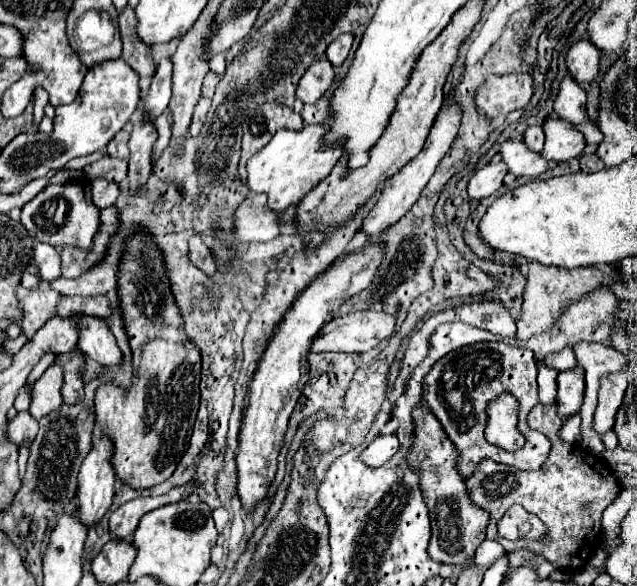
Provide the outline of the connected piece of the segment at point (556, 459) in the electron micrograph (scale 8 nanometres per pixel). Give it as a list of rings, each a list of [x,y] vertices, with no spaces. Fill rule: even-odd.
[[[537,404],[527,416],[529,428],[543,432],[551,438],[551,454],[541,470],[523,472],[499,464],[495,460],[481,460],[475,472],[465,480],[467,492],[473,504],[487,510],[491,520],[487,526],[487,540],[499,540],[505,552],[513,550],[529,550],[535,556],[543,556],[557,570],[577,570],[581,568],[595,550],[603,544],[603,528],[601,528],[601,512],[621,494],[621,484],[615,472],[607,464],[607,474],[603,472],[603,464],[597,456],[591,456],[577,444],[567,444],[559,438],[559,430],[563,426],[563,418],[559,418],[557,408],[553,404]],[[521,504],[527,512],[535,514],[549,528],[549,542],[507,542],[497,536],[497,522],[509,510],[509,506]]]

